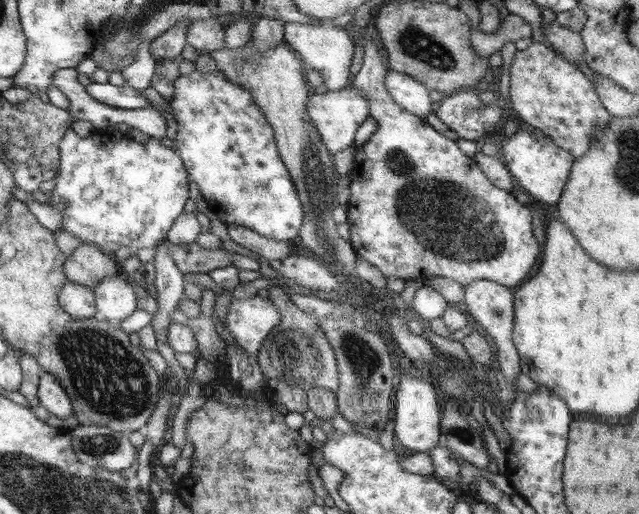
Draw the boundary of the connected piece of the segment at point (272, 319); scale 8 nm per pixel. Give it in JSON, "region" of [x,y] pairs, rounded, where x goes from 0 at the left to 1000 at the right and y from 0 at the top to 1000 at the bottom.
{"region":[[[404,570],[363,586],[354,611],[355,636],[391,693],[404,689],[410,665],[438,632],[438,601]]]}

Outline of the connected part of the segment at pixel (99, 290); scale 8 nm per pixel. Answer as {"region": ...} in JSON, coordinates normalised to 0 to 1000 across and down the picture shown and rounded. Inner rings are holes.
{"region":[[[192,533],[169,537],[146,568],[153,613],[178,630],[185,632],[216,599],[210,551]]]}

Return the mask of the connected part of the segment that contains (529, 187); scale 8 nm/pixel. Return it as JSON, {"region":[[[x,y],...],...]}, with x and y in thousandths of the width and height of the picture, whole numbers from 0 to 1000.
{"region":[[[814,237],[814,249],[809,249],[808,259],[786,274],[786,296],[789,321],[809,362],[833,381],[834,389],[851,397],[875,395],[892,348],[894,327],[900,319],[900,305],[887,290],[876,288],[854,259]]]}

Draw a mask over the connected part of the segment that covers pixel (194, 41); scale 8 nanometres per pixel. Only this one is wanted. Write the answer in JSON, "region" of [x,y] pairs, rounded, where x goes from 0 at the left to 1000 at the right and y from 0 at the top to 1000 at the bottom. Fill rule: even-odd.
{"region":[[[341,33],[304,41],[294,51],[293,82],[307,97],[347,97],[352,93],[352,56]]]}

